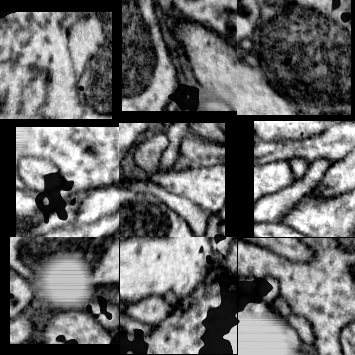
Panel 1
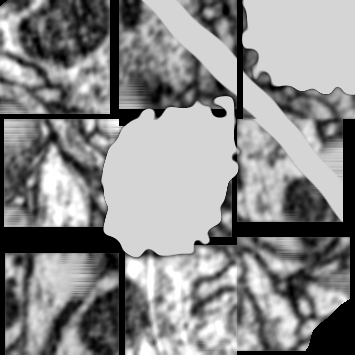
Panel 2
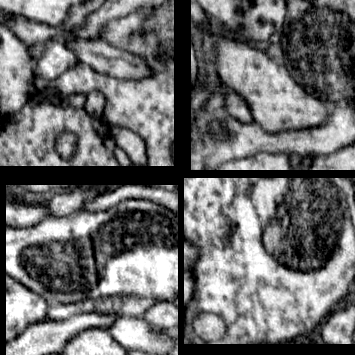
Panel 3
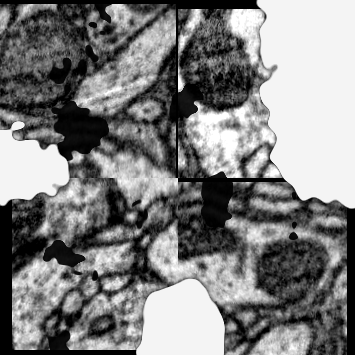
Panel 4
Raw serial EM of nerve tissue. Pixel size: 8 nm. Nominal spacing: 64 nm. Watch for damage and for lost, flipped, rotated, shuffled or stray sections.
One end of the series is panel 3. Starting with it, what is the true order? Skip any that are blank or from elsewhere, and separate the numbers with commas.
3, 1, 4, 2

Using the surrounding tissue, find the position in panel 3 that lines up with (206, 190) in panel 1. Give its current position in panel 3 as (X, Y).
(40, 3)

